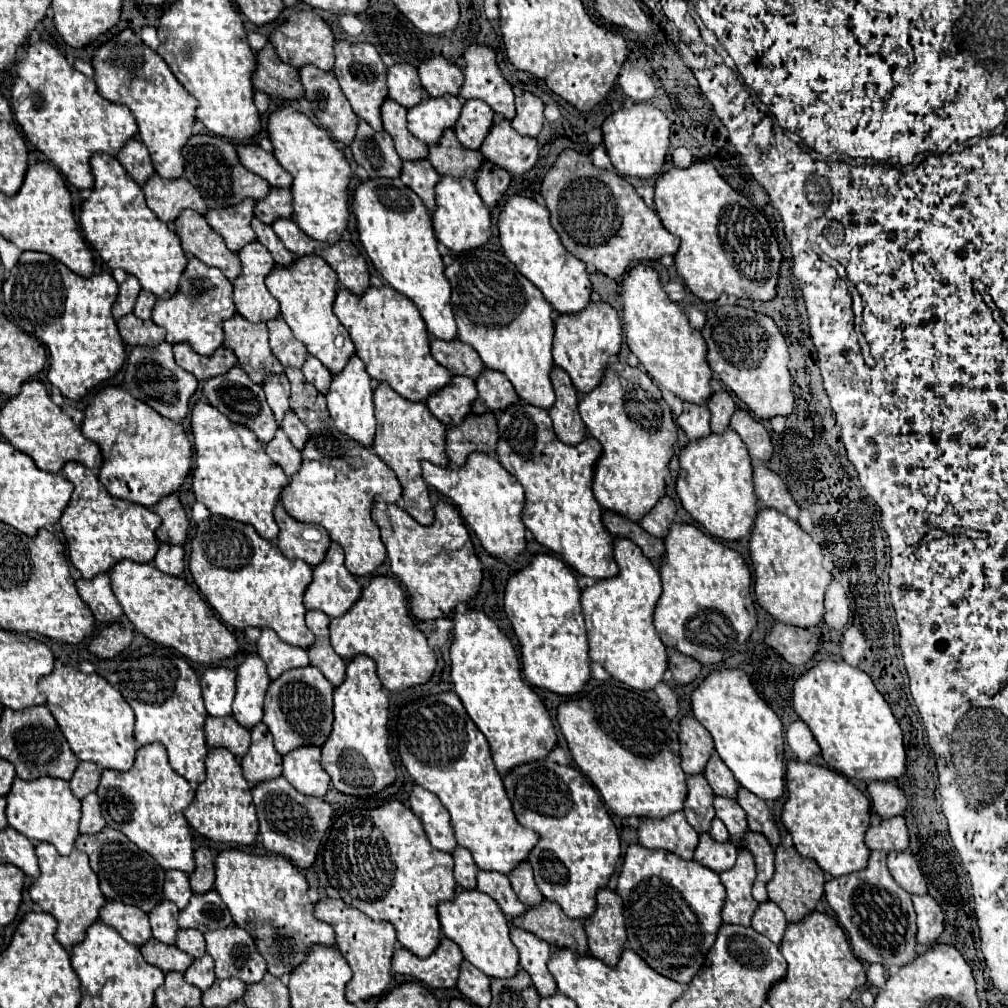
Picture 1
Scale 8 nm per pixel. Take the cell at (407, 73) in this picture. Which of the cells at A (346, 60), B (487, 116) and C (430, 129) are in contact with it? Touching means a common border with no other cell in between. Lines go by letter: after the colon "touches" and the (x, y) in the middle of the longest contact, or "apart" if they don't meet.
A: touches (386, 84)
B: apart
C: touches (416, 103)

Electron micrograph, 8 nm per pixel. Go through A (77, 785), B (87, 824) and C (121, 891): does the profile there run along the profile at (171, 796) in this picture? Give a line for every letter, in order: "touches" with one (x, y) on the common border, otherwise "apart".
A: touches (98, 780)
B: touches (100, 808)
C: touches (137, 845)

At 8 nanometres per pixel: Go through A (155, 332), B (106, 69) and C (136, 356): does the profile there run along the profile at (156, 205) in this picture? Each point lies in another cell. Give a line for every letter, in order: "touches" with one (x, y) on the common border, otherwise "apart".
A: apart
B: touches (167, 177)
C: apart

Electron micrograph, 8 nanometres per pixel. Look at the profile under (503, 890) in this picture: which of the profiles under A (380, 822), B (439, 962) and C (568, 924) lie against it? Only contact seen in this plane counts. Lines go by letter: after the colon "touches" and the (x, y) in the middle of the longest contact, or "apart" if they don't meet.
A: apart
B: apart
C: touches (518, 914)

